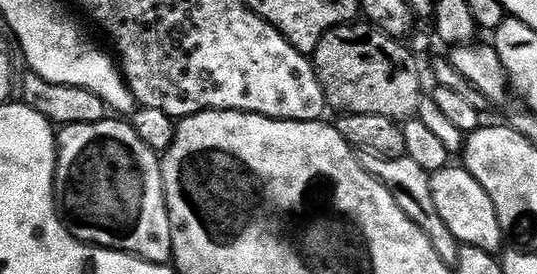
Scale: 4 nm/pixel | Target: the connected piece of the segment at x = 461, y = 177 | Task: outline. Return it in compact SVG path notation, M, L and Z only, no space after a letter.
M466 165L447 166L431 174L433 204L449 232L464 246L485 248L485 252L498 255L504 249L503 226L499 223L500 207L491 199L489 192L468 172Z

